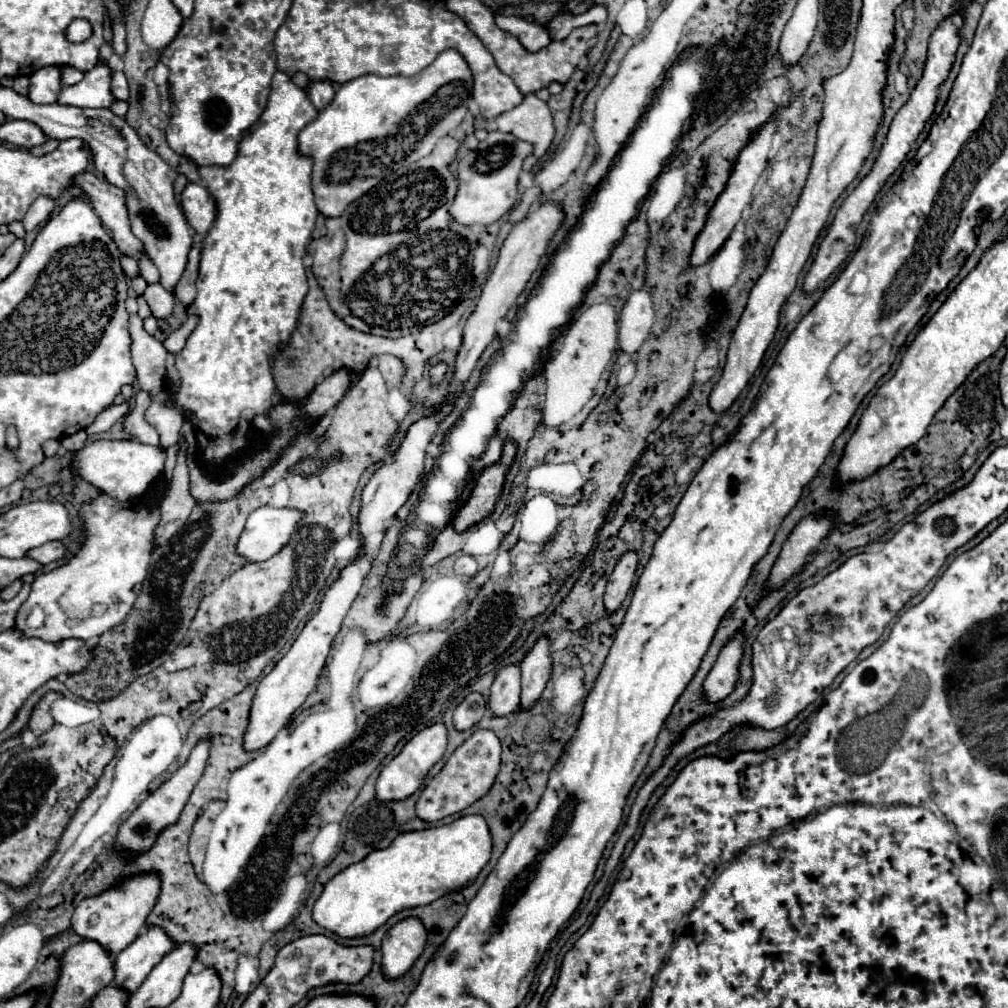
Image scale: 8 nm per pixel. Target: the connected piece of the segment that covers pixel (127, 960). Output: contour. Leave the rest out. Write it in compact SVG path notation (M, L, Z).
M151 926L151 930L143 930L127 950L115 956L115 984L135 992L141 982L149 976L149 972L169 954L175 946L171 946L171 938L159 930L159 926Z

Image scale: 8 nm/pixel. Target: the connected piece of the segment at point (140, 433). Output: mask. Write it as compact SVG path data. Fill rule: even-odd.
M145 390L137 392L137 400L131 410L123 416L123 430L137 442L159 446L157 430L145 420L145 410L151 404L151 396Z

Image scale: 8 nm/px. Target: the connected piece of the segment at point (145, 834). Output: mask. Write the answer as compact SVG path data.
M203 740L203 742L199 742L199 744L193 748L189 760L187 760L167 782L163 782L149 798L145 798L145 800L141 802L141 806L119 826L119 834L117 834L115 848L125 848L125 850L133 850L133 852L145 852L145 850L149 850L149 848L153 846L157 834L159 834L165 826L177 822L177 818L179 818L179 814L181 814L181 810L183 810L183 806L185 806L191 790L195 788L197 780L199 780L201 774L203 774L203 768L205 768L207 758L209 758L209 742Z

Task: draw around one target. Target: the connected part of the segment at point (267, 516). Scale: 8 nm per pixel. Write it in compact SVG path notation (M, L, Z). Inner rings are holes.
M261 506L249 514L235 552L247 562L263 562L277 554L295 532L301 512L291 508Z

